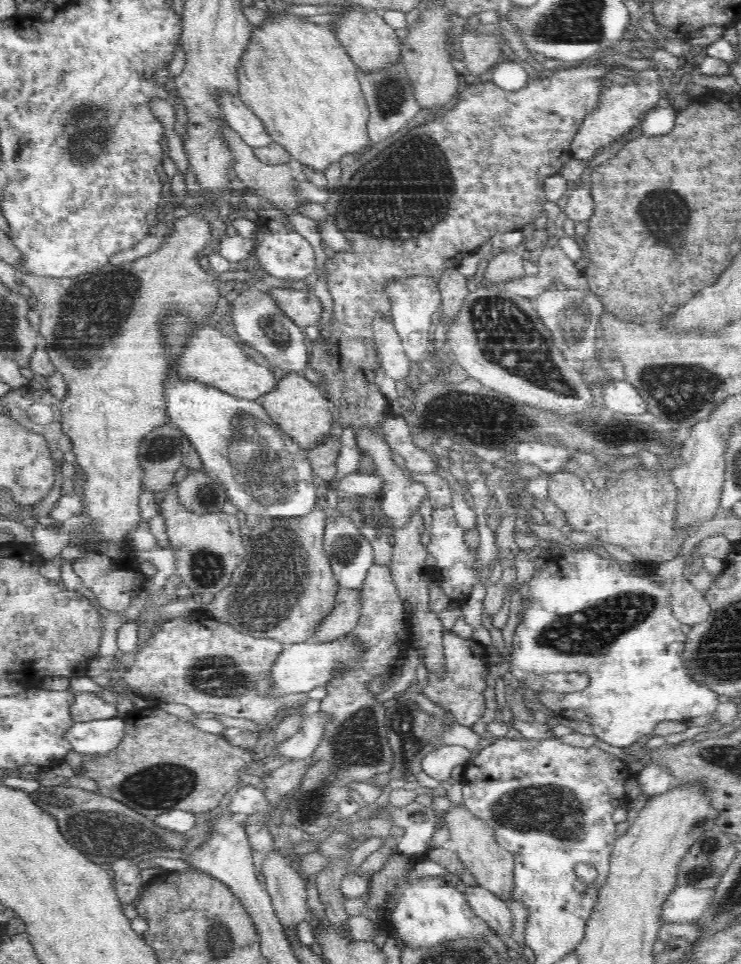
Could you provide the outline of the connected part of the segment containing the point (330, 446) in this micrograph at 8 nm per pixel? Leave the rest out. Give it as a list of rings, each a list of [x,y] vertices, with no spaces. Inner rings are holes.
[[[330,436],[320,447],[307,451],[307,461],[315,476],[330,482],[337,474],[340,439]]]

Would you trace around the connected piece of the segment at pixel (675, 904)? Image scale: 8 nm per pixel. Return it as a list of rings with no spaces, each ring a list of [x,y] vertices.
[[[677,886],[667,896],[665,915],[661,922],[693,923],[711,901],[710,889]]]

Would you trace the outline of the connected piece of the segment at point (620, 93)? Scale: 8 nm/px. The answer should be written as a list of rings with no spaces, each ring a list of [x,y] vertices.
[[[649,68],[638,72],[633,77],[634,84],[616,84],[605,88],[601,92],[601,106],[586,116],[575,132],[570,146],[573,158],[576,160],[590,160],[602,146],[611,146],[611,143],[625,132],[640,124],[644,114],[654,109],[660,100],[660,81],[658,70]]]

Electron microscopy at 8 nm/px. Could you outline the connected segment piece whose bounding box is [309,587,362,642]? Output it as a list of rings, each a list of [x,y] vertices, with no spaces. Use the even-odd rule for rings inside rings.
[[[340,587],[335,598],[333,612],[320,623],[309,641],[331,641],[342,638],[351,632],[361,618],[362,601],[360,601],[361,587]]]

